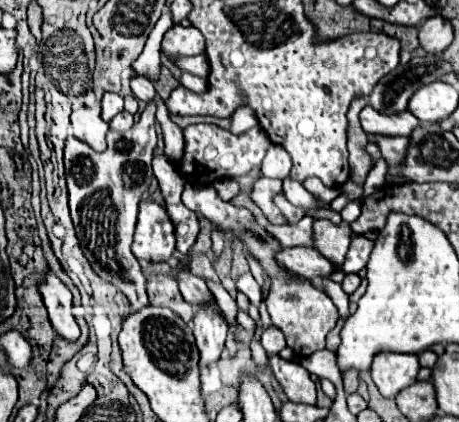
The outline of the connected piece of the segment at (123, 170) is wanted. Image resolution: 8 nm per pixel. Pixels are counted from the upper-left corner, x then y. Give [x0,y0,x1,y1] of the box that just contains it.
[64,100,156,310]

